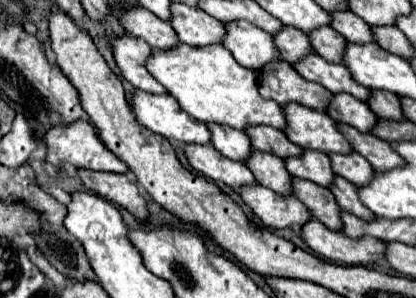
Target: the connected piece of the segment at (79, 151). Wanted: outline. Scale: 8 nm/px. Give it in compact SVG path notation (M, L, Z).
M77 120L71 124L57 124L53 126L47 136L45 136L45 144L47 144L47 160L61 168L63 162L75 164L77 168L89 168L89 170L105 170L105 172L119 172L119 174L127 174L129 168L123 160L119 160L95 134L95 128L85 122L85 120Z

